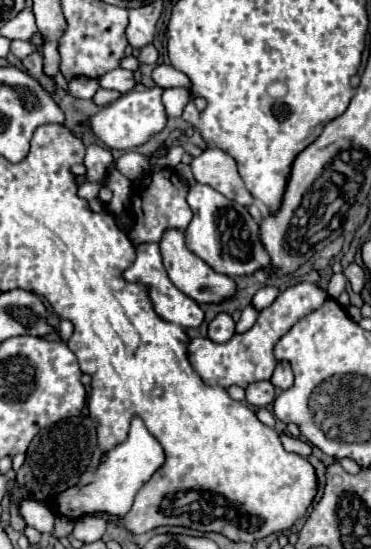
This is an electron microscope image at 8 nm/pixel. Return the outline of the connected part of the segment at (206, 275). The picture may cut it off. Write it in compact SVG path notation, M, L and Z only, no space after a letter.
M167 229L163 233L159 245L161 245L163 265L165 265L167 273L169 273L169 279L173 281L173 285L177 289L181 289L185 295L189 295L191 299L195 299L199 305L203 305L203 303L219 303L225 297L229 297L229 295L235 293L235 281L231 277L215 273L205 261L201 261L195 253L191 253L185 247L183 231L179 231L179 229Z

